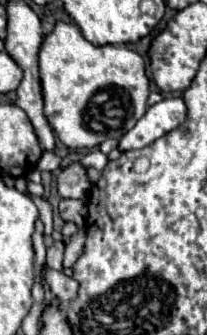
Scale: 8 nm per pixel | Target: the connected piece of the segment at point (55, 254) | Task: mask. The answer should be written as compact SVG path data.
M56 241L50 249L48 249L48 255L46 255L46 265L50 269L56 269L56 271L63 270L63 255L65 245L62 241Z

